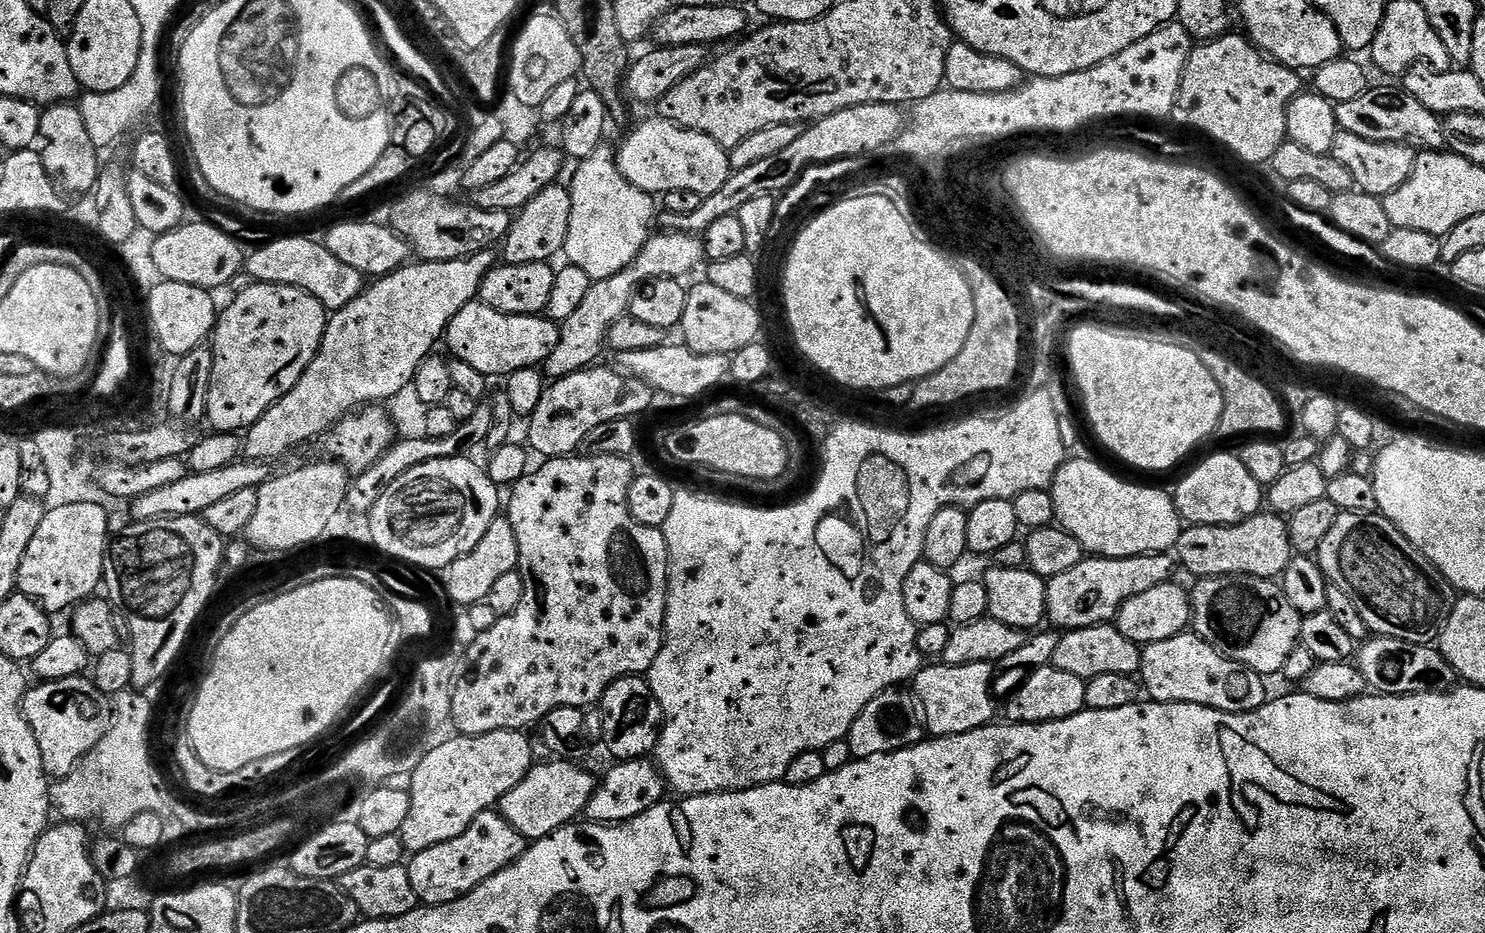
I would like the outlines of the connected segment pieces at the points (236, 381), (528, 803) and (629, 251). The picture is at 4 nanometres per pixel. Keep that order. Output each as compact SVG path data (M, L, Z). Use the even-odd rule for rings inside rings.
M255 282L249 285L245 292L240 292L233 298L232 305L225 312L223 309L219 313L210 337L213 373L210 374L204 415L213 433L240 434L251 428L254 422L258 422L258 418L262 418L262 414L266 414L266 410L277 404L296 385L298 378L302 378L302 374L318 354L328 325L329 309L318 302L318 298L306 294L306 290Z
M559 758L549 759L549 764L533 763L531 770L500 799L501 816L524 836L525 841L535 842L554 834L559 828L573 823L585 815L588 803L596 793L597 777L592 777L579 763Z
M573 199L570 230L564 243L563 259L578 266L592 280L614 278L646 246L650 229L658 212L654 209L640 208L636 200L580 200ZM653 219L653 220L652 220Z

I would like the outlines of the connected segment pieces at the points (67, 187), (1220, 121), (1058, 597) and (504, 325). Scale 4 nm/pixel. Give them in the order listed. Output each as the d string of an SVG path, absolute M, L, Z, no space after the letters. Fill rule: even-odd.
M75 103L47 105L40 113L39 154L44 163L46 174L54 181L57 188L65 194L80 196L91 193L100 177L101 153L90 142L90 133L86 130L86 122L82 122L82 114Z
M1232 35L1217 36L1193 47L1192 57L1186 62L1186 70L1182 74L1175 123L1180 126L1195 123L1199 128L1206 128L1212 135L1228 142L1229 153L1235 155L1237 161L1248 157L1256 166L1267 165L1274 158L1278 146L1288 140L1288 107L1301 95L1301 73L1265 56L1247 35Z
M1168 554L1131 556L1125 560L1085 558L1074 570L1066 570L1066 574L1058 574L1047 581L1047 623L1059 630L1071 630L1115 621L1120 607L1130 598L1146 594L1146 590L1154 590L1154 586L1162 586L1173 579L1171 559L1173 557Z
M479 302L462 306L462 310L454 314L446 333L446 345L452 351L451 355L489 378L506 378L514 370L543 365L559 341L560 324L549 320L547 315L502 314Z

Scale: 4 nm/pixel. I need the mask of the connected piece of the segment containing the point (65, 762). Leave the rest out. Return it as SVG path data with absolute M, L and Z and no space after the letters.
M87 675L62 678L61 681L46 681L36 684L37 688L29 687L24 693L22 711L30 730L34 730L34 738L38 738L38 750L42 750L42 766L49 777L59 778L70 774L98 742L107 734L112 725L112 700L98 686L93 684Z

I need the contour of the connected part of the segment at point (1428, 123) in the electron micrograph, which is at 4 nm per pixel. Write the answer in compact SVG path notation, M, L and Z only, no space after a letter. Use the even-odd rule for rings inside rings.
M1369 90L1362 98L1335 105L1336 123L1339 131L1358 134L1358 138L1370 138L1374 142L1408 144L1417 150L1440 150L1445 147L1444 125L1418 98L1403 90L1397 92L1376 92Z

